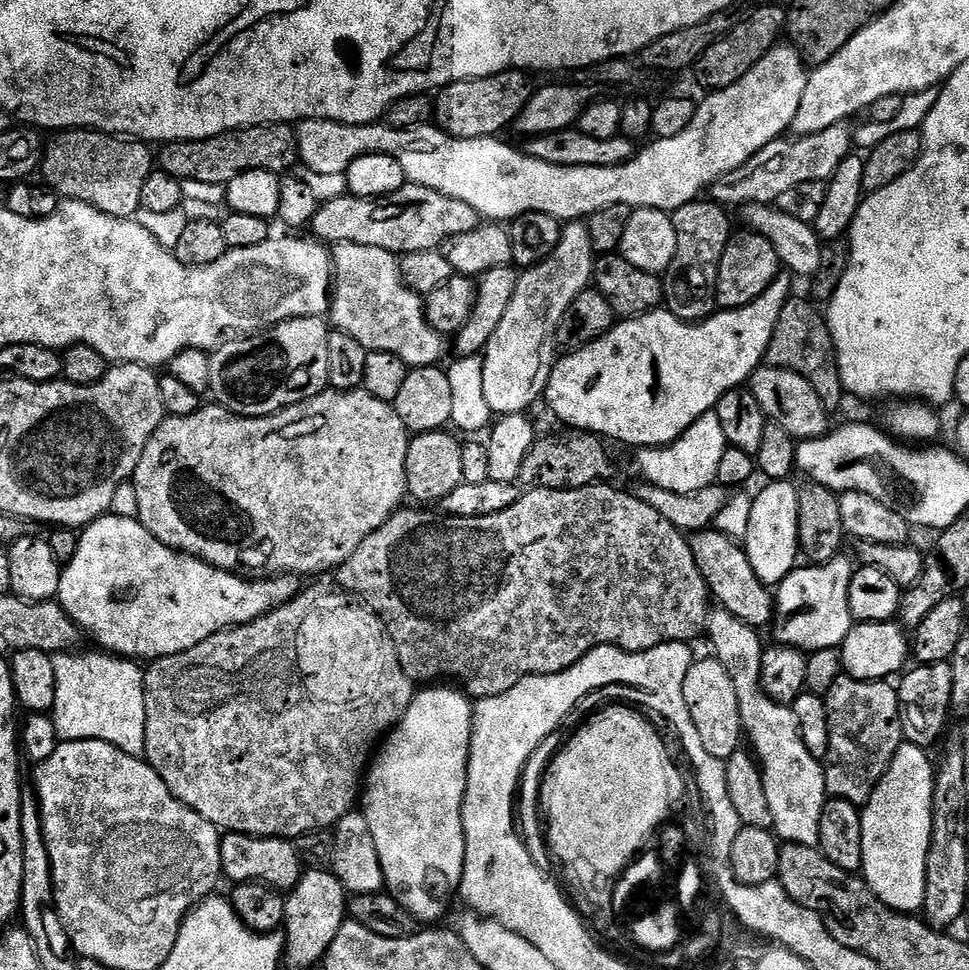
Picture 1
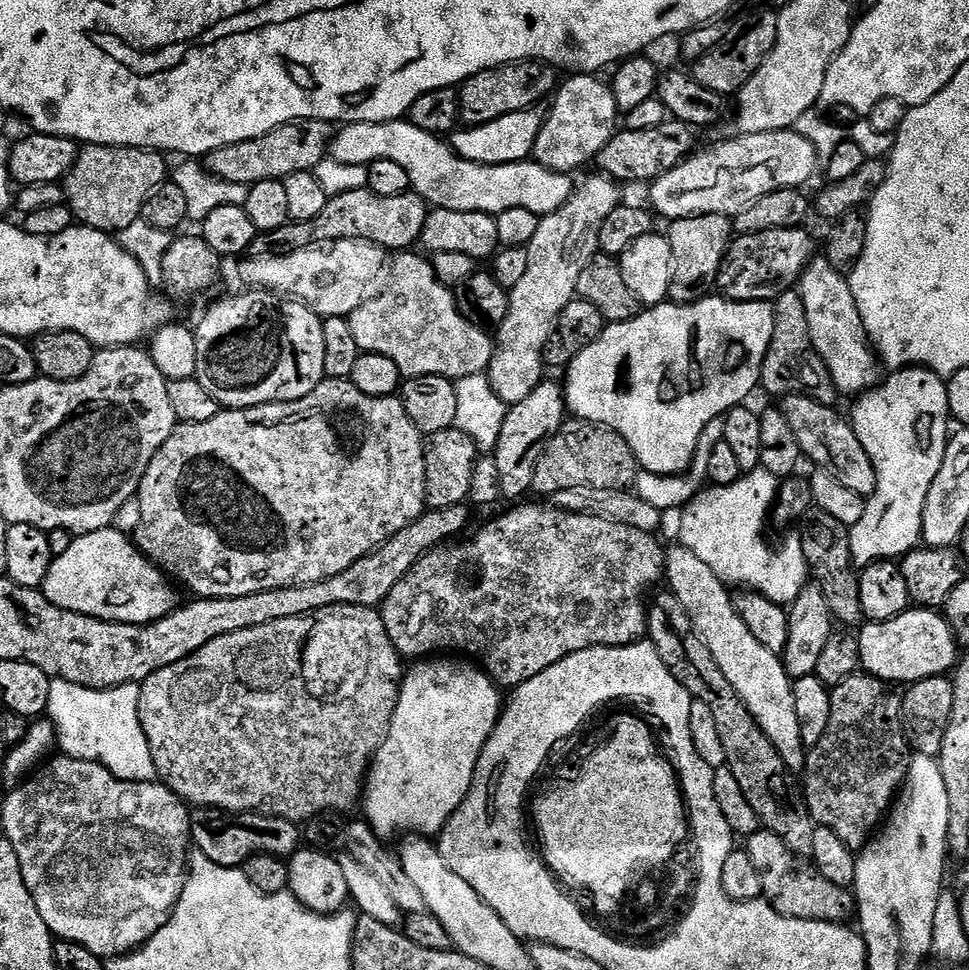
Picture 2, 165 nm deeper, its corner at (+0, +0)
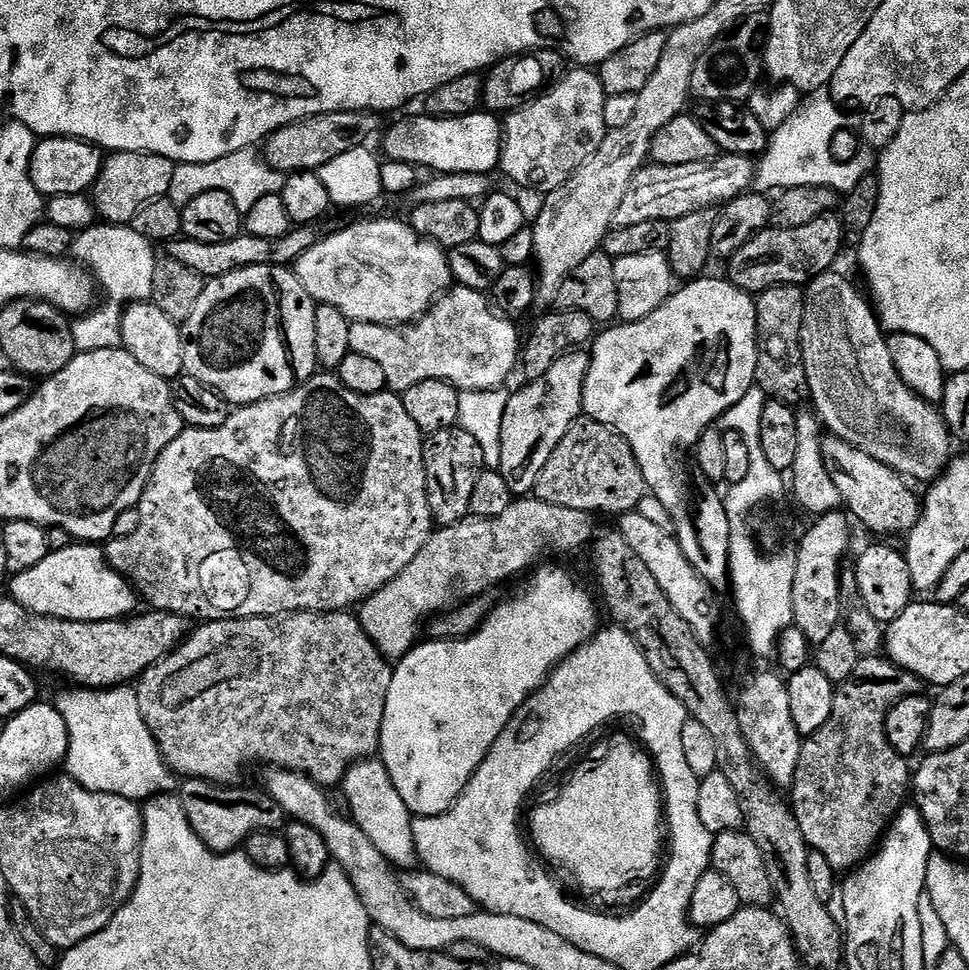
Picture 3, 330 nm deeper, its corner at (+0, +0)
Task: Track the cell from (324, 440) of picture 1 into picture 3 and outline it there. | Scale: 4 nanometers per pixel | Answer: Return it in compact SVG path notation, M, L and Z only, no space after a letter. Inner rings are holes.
M317 374L306 383L293 387L285 396L260 400L257 404L237 407L217 428L185 427L170 446L162 450L151 478L139 502L140 525L134 534L109 539L103 545L108 565L127 578L137 597L148 603L149 609L173 612L196 622L211 622L225 618L245 620L251 616L286 616L294 612L342 612L359 606L386 586L410 562L414 554L426 546L434 531L432 511L428 505L428 479L424 469L424 441L414 418L406 414L399 395L385 390L373 396L354 394L336 374Z

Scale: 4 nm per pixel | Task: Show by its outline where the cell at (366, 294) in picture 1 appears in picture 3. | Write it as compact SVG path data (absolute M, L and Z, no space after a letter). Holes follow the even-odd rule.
M456 286L410 324L353 322L350 346L382 366L388 388L396 394L431 380L445 380L457 390L490 391L499 389L515 368L517 371L522 336L516 333L516 328L513 321L494 311L485 293Z

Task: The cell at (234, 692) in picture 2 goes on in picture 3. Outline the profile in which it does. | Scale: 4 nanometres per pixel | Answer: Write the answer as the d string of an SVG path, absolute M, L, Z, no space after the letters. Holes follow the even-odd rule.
M294 612L286 616L251 616L245 620L225 618L201 623L189 631L180 647L166 658L150 666L140 675L134 691L142 718L156 739L165 763L180 778L210 780L214 784L235 785L247 764L264 764L273 768L285 768L290 772L305 772L314 783L336 786L343 781L352 765L375 757L380 751L382 718L386 714L386 694L390 694L393 665L374 646L360 624L359 615L342 612Z

